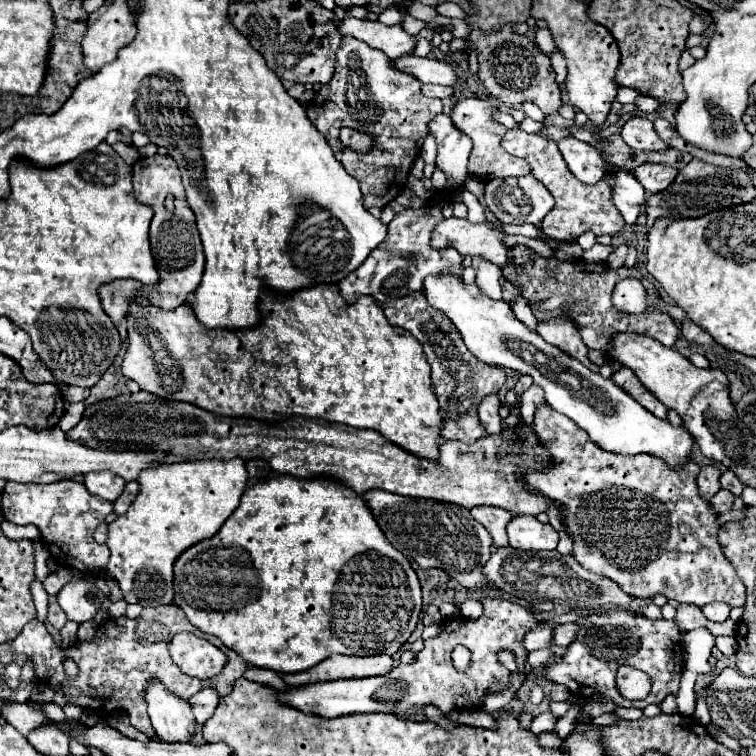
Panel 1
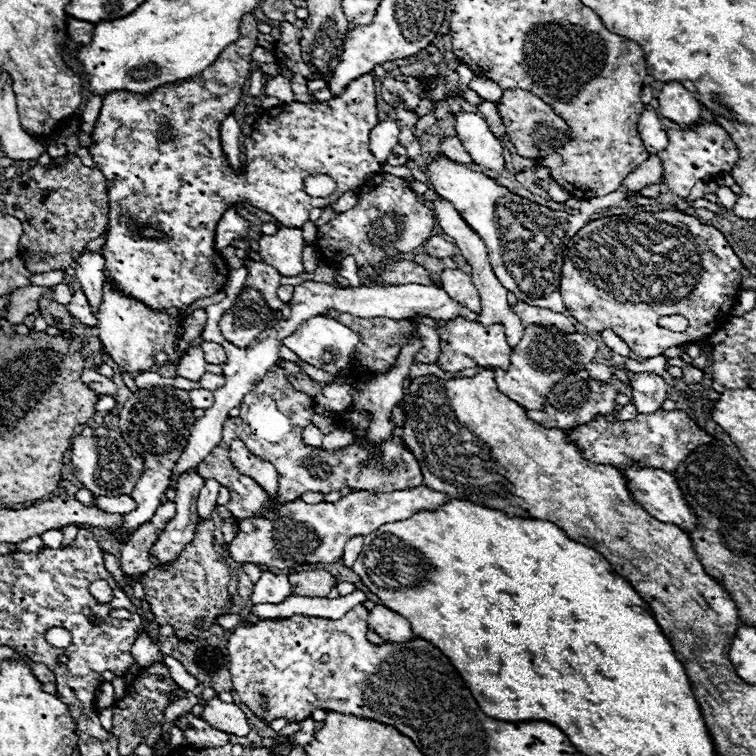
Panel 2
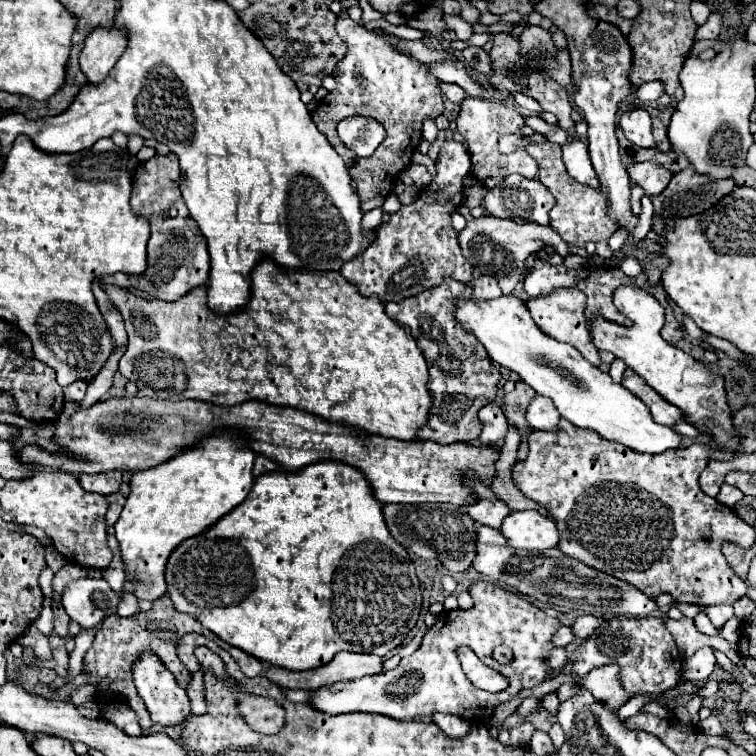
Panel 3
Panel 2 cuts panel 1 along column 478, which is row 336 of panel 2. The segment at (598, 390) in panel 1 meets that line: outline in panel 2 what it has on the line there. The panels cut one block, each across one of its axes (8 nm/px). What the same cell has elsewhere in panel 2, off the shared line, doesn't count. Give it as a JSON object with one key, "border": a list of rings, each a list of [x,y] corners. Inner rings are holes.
{"border":[[[318,314],[304,320],[304,324],[300,324],[300,328],[292,336],[288,336],[288,340],[284,340],[284,346],[290,348],[300,360],[320,370],[326,370],[334,376],[340,376],[340,374],[346,376],[350,372],[350,354],[358,342],[360,342],[360,336],[354,330],[350,330],[348,326],[340,324],[334,318]]]}

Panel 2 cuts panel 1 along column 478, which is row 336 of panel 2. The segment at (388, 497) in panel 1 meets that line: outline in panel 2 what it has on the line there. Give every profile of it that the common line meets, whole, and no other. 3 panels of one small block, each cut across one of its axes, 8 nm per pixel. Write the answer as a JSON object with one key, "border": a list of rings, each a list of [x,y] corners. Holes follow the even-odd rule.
{"border":[[[526,326],[520,344],[512,350],[510,368],[492,368],[498,388],[516,400],[520,406],[528,410],[542,410],[546,404],[546,394],[568,374],[576,374],[588,362],[592,362],[598,354],[598,344],[594,338],[586,334],[566,334],[558,328],[540,328]]]}

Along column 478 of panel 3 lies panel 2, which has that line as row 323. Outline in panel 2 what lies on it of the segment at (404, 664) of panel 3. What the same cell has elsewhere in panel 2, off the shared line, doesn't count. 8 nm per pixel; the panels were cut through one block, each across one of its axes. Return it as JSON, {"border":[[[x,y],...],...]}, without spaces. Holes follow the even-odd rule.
{"border":[[[672,210],[618,214],[592,220],[572,236],[566,246],[560,292],[570,316],[588,330],[600,334],[610,328],[632,348],[634,354],[652,358],[660,356],[670,346],[698,342],[724,326],[738,294],[742,292],[742,272],[744,264],[734,254],[724,234],[690,214]],[[670,314],[686,316],[690,320],[690,334],[668,334],[666,330],[658,330],[658,318]]]}

